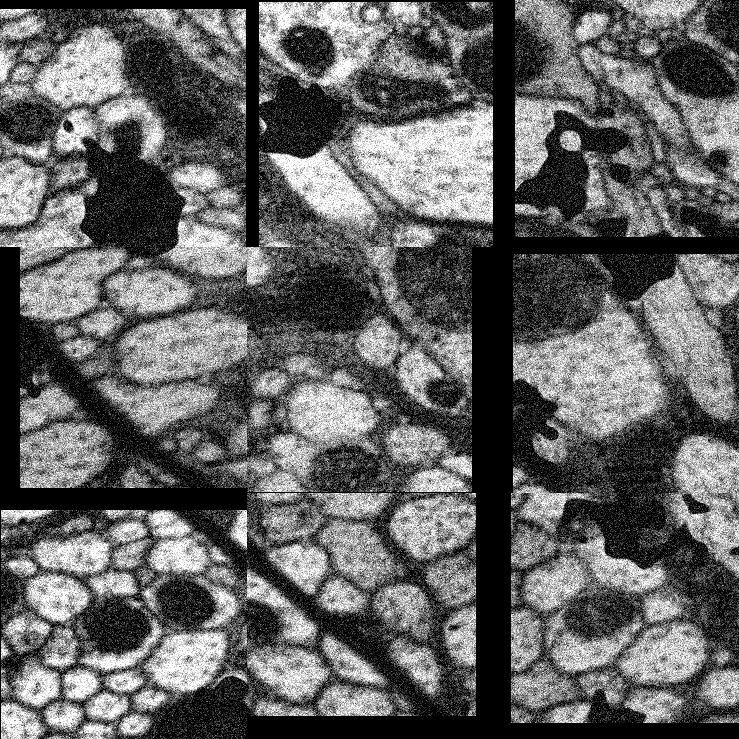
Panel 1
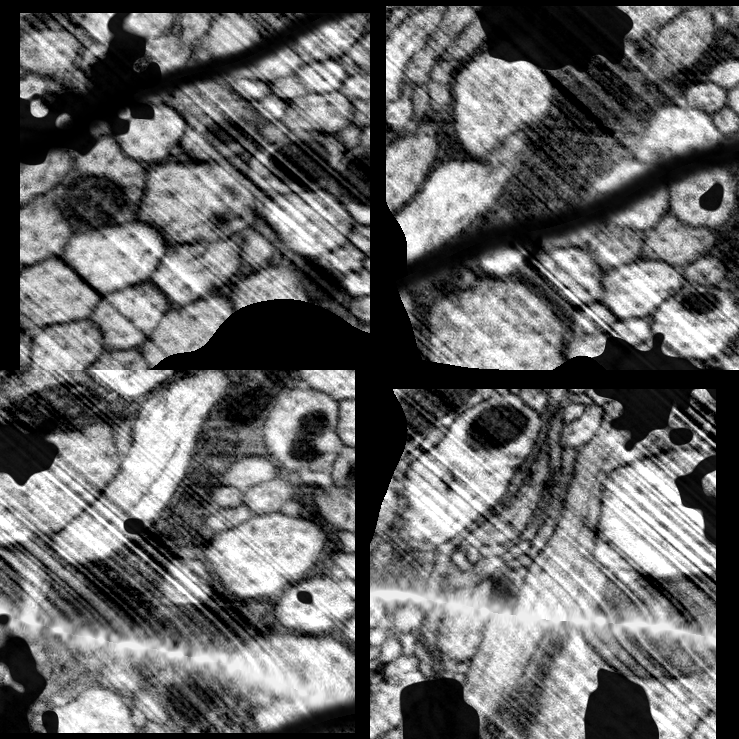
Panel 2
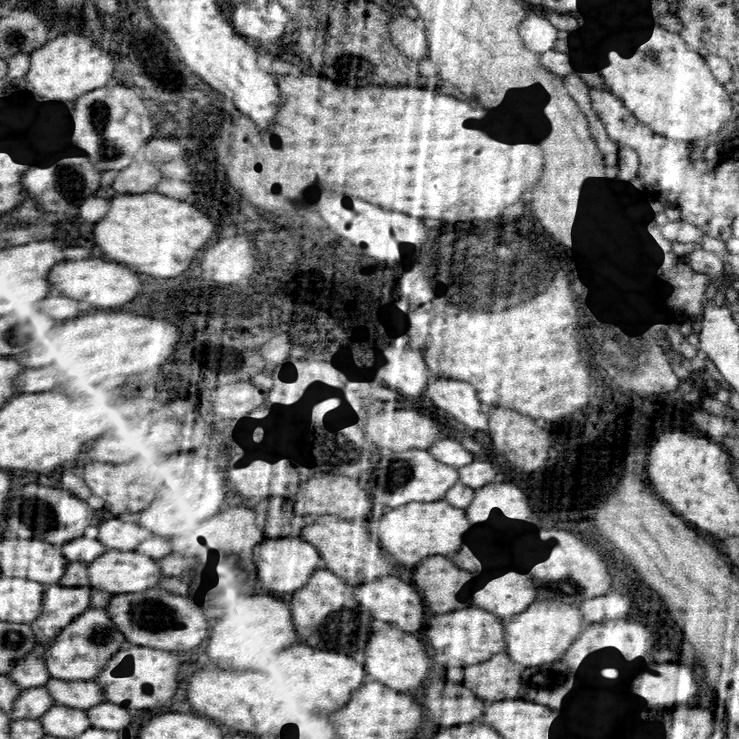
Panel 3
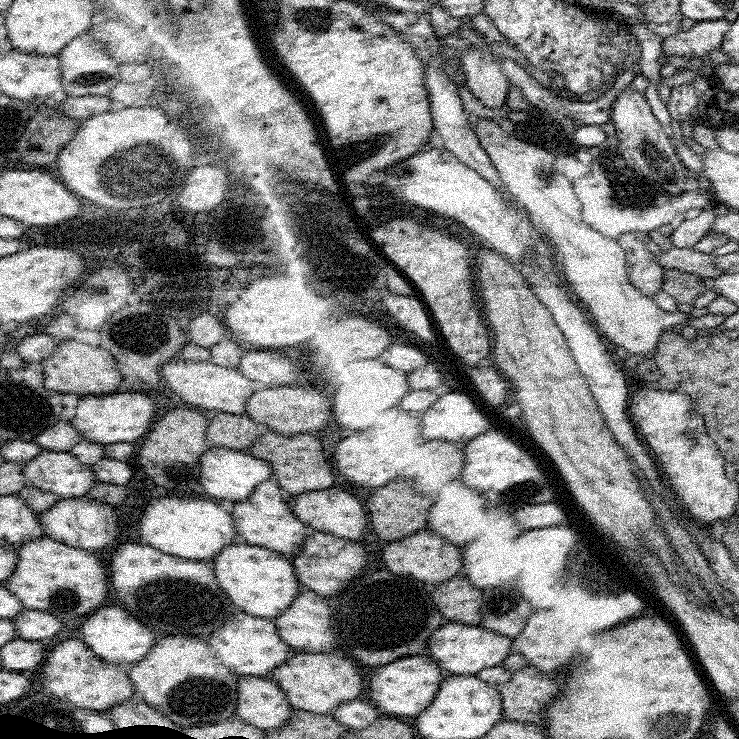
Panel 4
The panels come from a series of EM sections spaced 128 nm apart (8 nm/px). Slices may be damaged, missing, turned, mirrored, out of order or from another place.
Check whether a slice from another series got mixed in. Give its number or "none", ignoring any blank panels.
none

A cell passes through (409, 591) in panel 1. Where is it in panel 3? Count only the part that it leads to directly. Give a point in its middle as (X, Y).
(391, 600)

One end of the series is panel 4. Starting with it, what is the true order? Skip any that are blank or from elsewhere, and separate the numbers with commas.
4, 3, 2, 1

